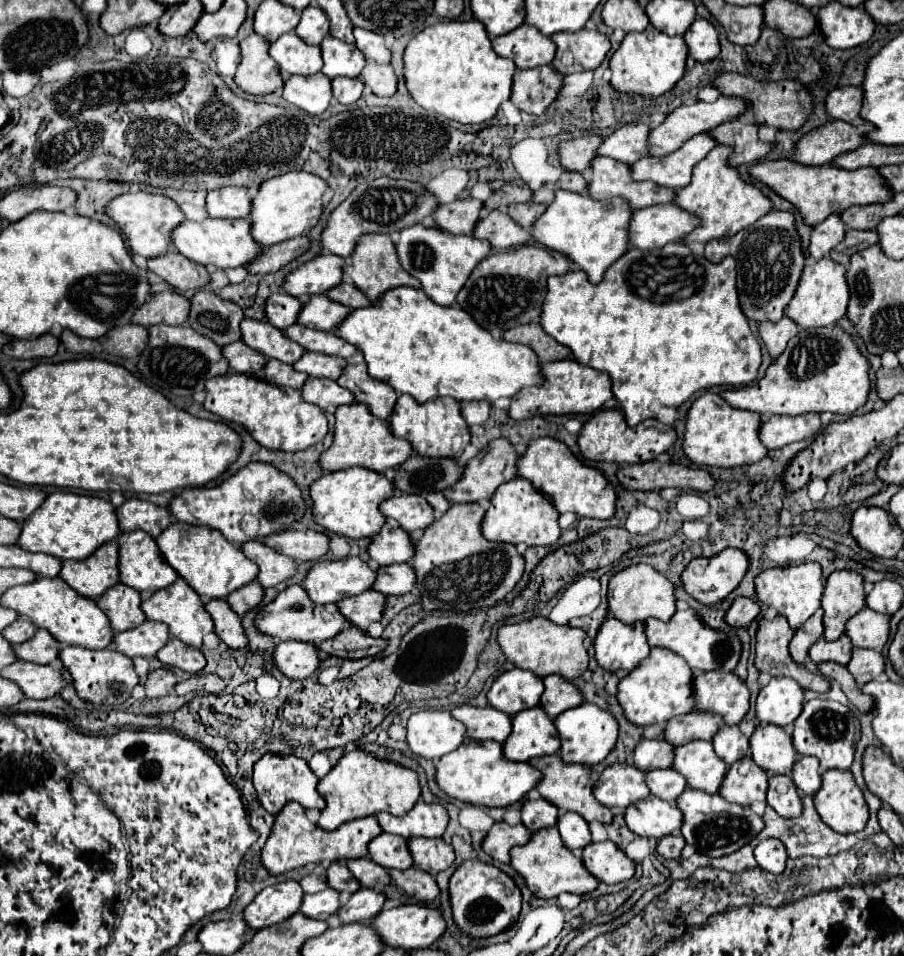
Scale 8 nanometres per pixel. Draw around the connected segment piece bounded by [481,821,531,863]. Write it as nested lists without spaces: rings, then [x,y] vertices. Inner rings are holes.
[[[499,821],[491,827],[489,835],[483,839],[483,851],[493,857],[495,861],[509,863],[509,849],[513,845],[525,845],[529,841],[531,833],[525,829],[525,825],[507,825],[505,821]]]

